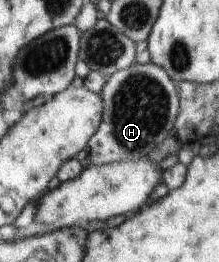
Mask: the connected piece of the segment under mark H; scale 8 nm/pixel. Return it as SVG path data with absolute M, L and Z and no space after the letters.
M153 61L144 65L135 63L128 70L108 77L101 94L104 118L85 148L89 165L103 166L148 157L154 146L172 132L172 120L178 112L176 106L180 105L176 88L166 71Z

